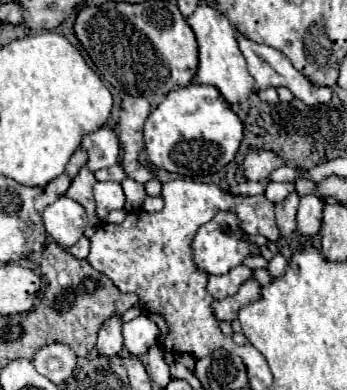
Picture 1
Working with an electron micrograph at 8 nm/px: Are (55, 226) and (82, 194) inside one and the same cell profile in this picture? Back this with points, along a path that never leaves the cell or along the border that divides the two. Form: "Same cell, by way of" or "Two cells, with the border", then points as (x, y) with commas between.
Two cells, with the border (65, 195), (68, 196), (68, 198), (72, 198), (72, 200), (78, 202), (78, 204), (81, 204), (86, 209), (87, 230), (84, 232), (85, 236)

